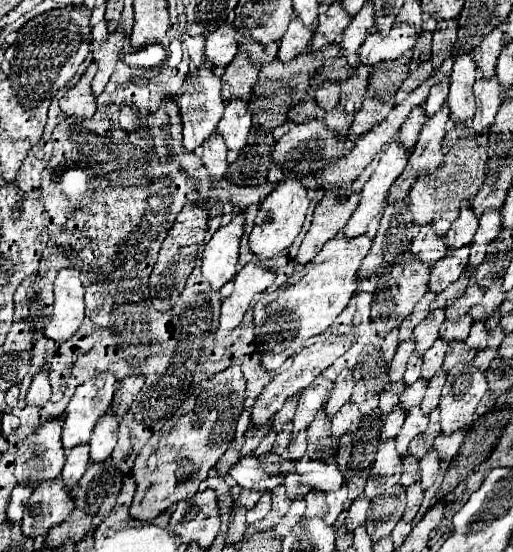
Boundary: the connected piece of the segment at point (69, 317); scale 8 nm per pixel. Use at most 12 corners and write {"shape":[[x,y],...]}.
{"shape":[[78,270],[54,280],[54,312],[46,338],[68,340],[84,318]]}

